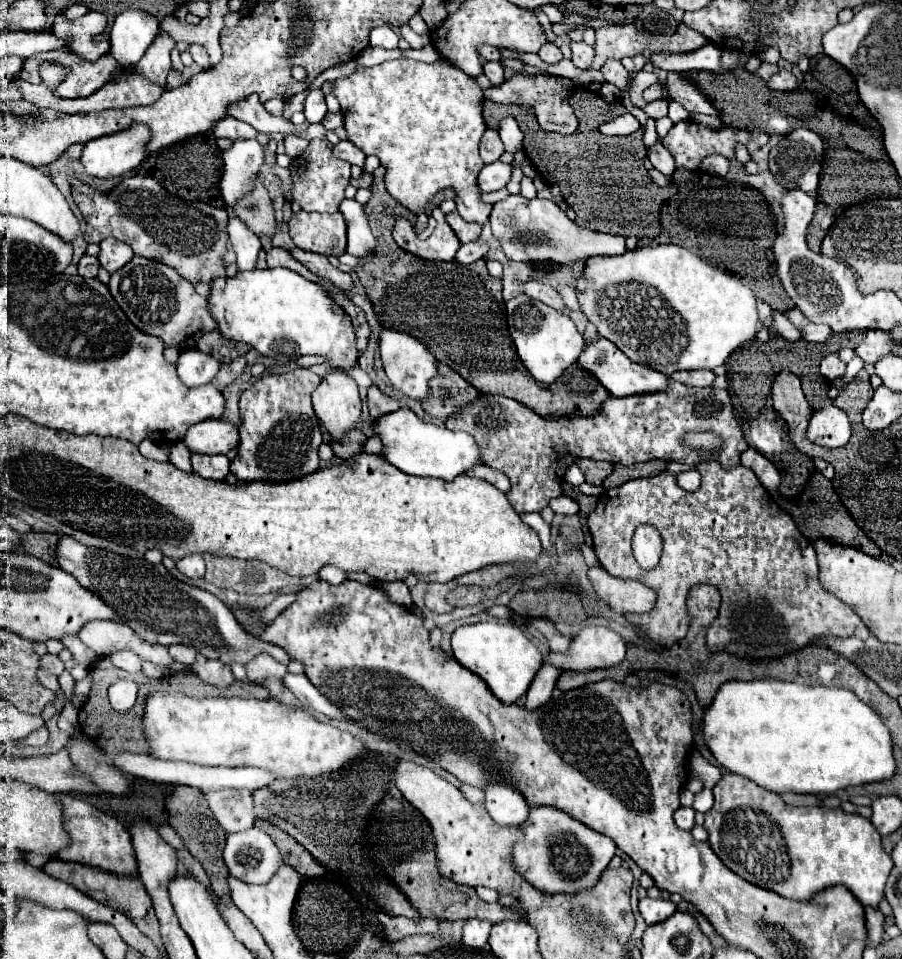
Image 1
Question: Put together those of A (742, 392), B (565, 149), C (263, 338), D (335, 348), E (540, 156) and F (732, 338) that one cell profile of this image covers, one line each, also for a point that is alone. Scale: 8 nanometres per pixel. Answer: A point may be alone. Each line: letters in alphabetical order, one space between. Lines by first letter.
A
B E
C D
F

